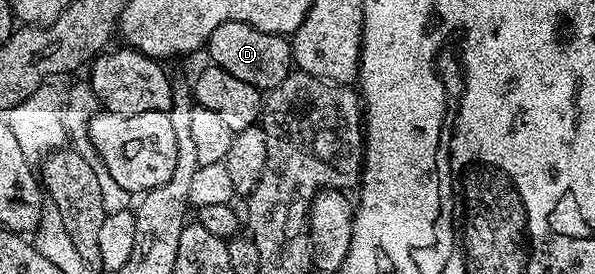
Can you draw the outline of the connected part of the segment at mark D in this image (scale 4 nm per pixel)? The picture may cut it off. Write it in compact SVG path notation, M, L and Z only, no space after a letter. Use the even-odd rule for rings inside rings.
M227 21L210 35L206 46L211 64L222 67L222 71L230 71L230 75L250 83L250 87L267 91L278 87L282 79L293 72L292 47L287 36L279 33L258 31L258 27L250 27L246 23Z

